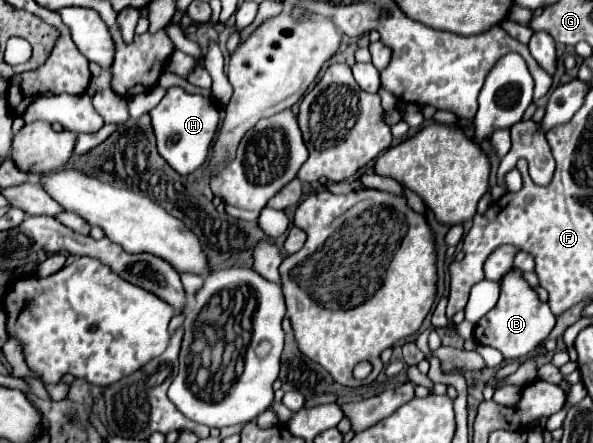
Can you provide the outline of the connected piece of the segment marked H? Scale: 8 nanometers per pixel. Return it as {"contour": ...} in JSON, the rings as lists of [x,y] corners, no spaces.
{"contour":[[[169,88],[159,106],[155,106],[149,114],[153,118],[153,132],[157,136],[157,152],[169,166],[175,168],[175,172],[181,172],[181,176],[193,174],[209,160],[219,128],[219,110],[211,98],[187,94],[183,88]]]}

